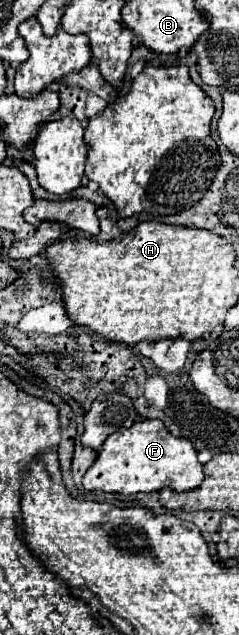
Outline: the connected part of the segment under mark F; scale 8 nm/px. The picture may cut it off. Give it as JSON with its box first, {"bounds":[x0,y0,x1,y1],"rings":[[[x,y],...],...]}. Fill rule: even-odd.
{"bounds":[83,419,203,495],"rings":[[[159,419],[135,421],[129,429],[109,435],[95,463],[83,475],[83,487],[87,491],[111,491],[121,495],[149,493],[163,487],[181,493],[197,489],[201,481],[203,467],[197,461],[197,451],[193,445],[183,437],[173,437]]]}

